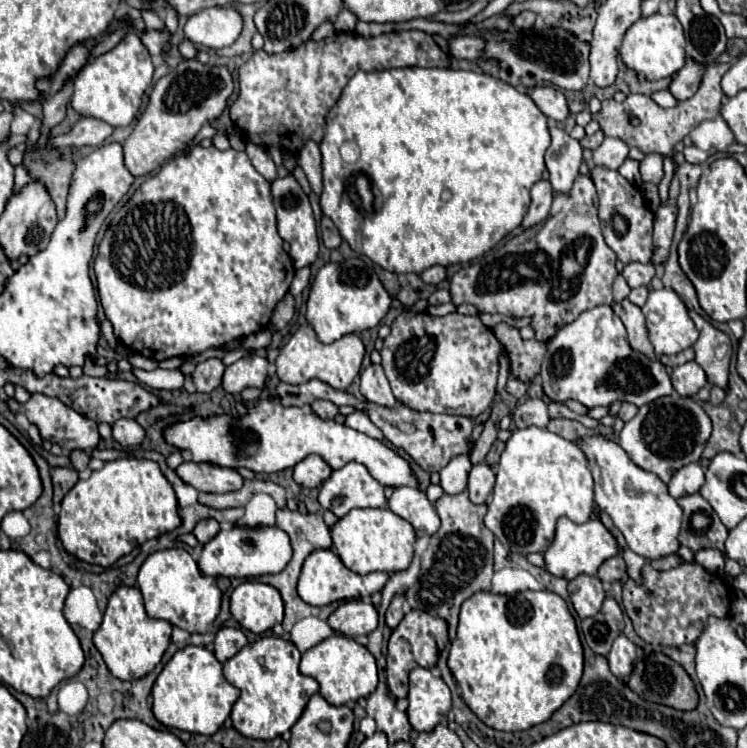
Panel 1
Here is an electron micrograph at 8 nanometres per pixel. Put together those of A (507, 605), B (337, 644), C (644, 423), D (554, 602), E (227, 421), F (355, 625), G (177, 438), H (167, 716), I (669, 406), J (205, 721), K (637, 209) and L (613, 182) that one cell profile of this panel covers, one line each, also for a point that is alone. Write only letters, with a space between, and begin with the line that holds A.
A D
B
C I
E G
F
H J
K L

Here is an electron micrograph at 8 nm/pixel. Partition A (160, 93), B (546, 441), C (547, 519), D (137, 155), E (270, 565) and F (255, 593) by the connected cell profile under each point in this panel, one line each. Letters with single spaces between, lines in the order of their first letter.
A D
B C
E
F

